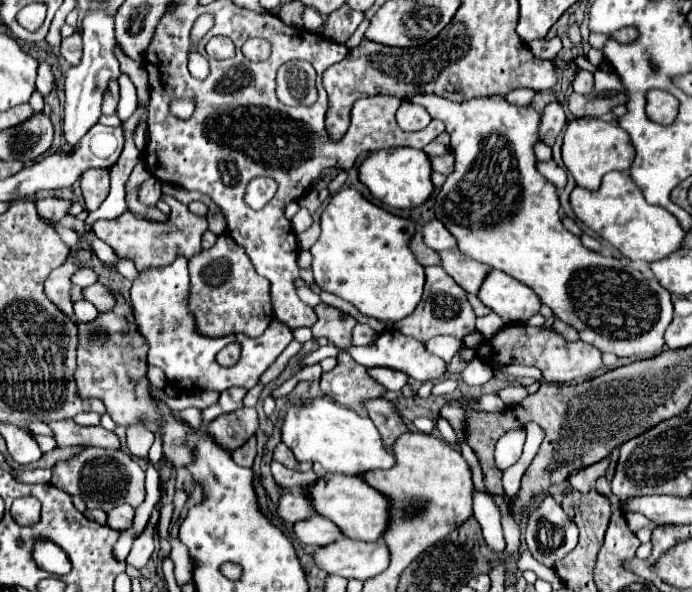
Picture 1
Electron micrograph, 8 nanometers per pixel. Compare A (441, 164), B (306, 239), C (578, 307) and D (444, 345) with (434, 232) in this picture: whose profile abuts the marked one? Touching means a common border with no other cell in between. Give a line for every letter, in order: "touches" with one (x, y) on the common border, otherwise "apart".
A: apart
B: apart
C: touches (447, 229)
D: apart

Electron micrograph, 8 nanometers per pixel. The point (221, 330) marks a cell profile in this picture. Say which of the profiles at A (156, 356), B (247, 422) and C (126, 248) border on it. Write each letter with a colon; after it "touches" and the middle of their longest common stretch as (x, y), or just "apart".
A: touches (194, 318)
B: apart
C: touches (195, 253)

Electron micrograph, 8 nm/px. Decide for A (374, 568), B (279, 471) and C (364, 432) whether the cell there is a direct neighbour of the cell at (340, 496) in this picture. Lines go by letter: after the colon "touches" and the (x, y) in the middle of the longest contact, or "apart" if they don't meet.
A: touches (361, 540)
B: touches (312, 482)
C: touches (342, 473)

